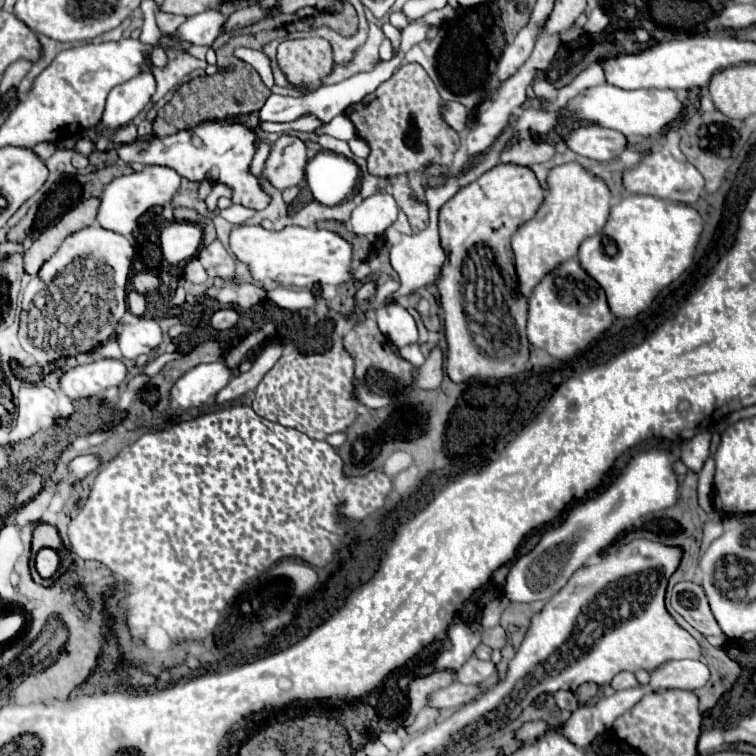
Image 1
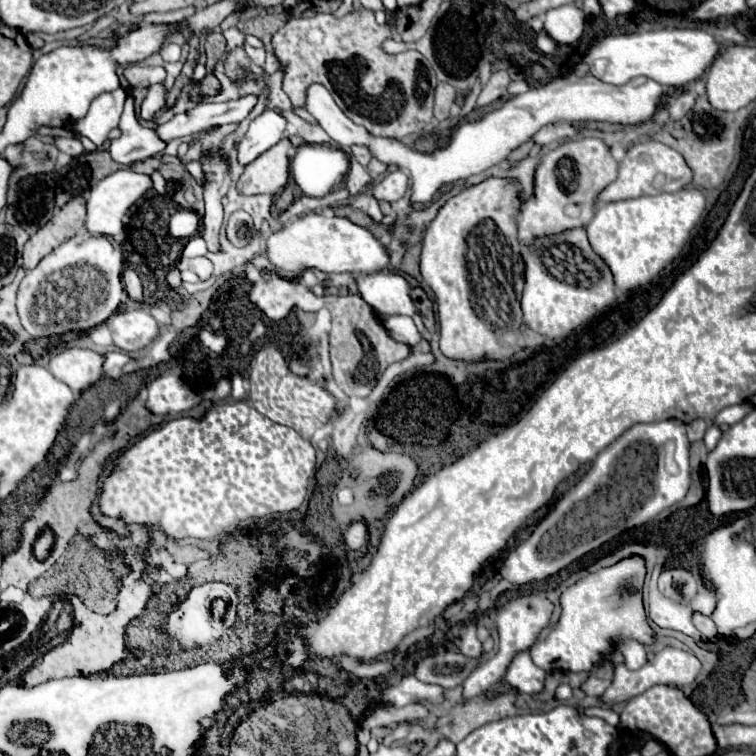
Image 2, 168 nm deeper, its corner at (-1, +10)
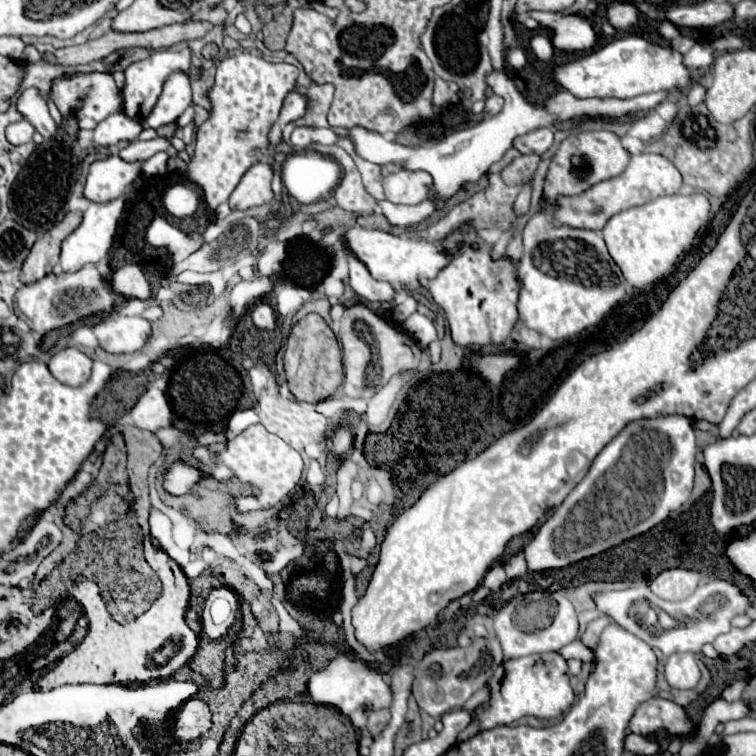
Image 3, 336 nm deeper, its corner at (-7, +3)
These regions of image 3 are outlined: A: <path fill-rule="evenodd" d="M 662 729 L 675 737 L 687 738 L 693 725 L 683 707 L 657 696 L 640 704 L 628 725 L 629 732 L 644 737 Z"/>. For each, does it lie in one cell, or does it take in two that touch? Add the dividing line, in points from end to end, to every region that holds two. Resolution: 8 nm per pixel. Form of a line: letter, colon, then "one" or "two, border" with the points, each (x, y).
A: one

